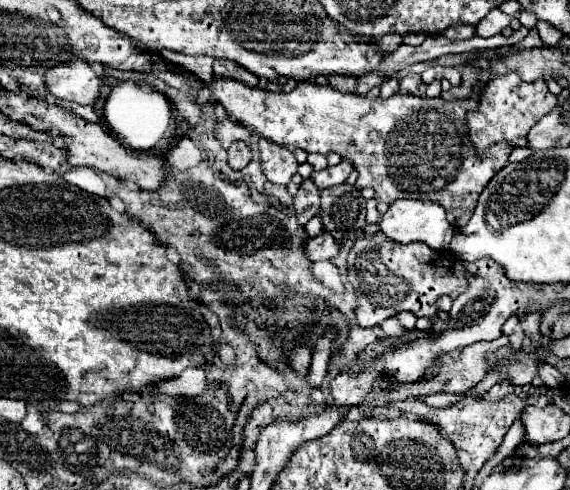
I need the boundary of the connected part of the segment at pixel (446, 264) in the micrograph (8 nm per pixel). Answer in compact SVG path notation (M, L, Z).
M382 233L378 235L364 235L354 241L348 259L346 259L346 269L348 269L348 281L358 295L358 305L356 305L356 321L360 327L376 327L384 319L394 317L400 311L410 311L416 317L430 317L436 321L436 299L440 295L448 293L464 293L468 289L468 279L464 277L464 267L462 263L450 253L450 251L432 251L424 243L390 243Z

